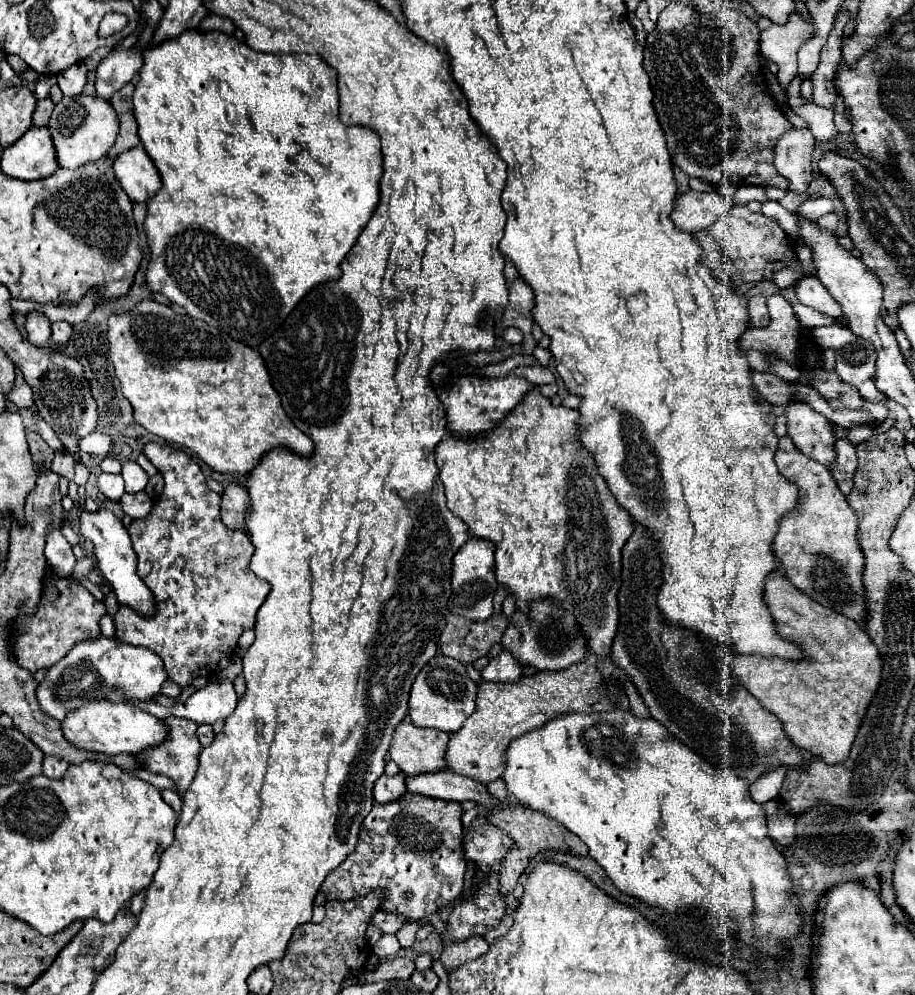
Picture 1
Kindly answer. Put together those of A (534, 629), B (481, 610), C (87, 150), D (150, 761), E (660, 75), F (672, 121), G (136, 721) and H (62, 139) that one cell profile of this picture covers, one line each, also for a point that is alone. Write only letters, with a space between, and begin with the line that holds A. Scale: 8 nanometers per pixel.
A
B
C H
D
E F
G

